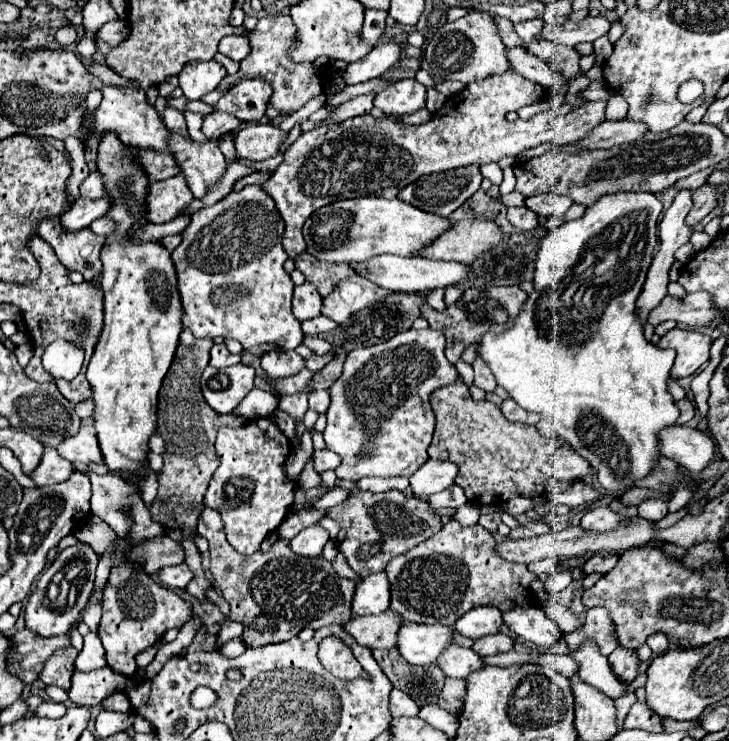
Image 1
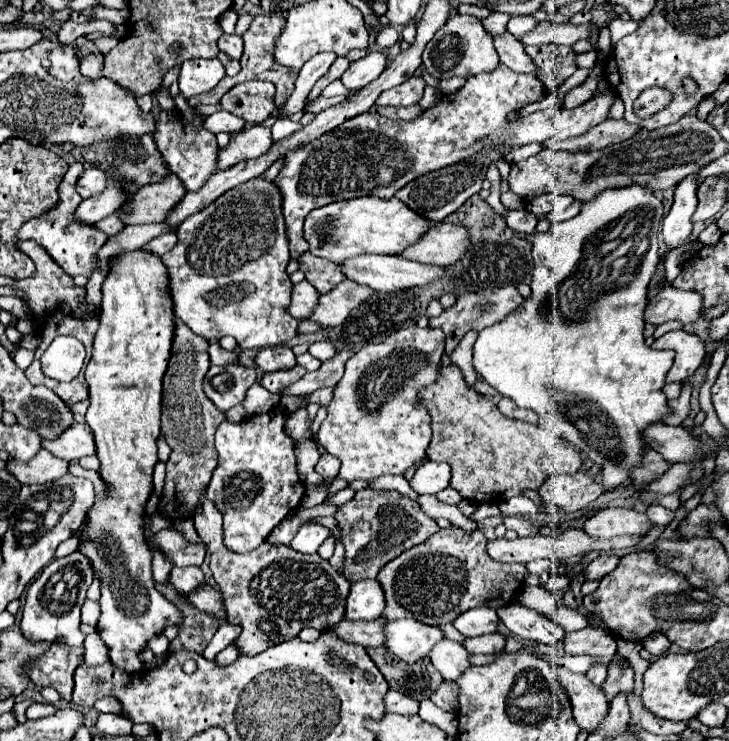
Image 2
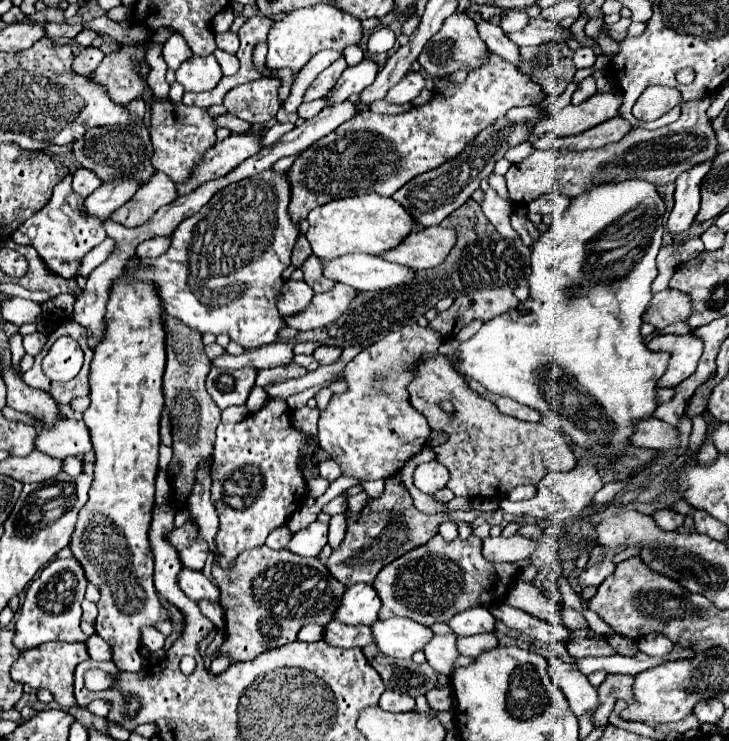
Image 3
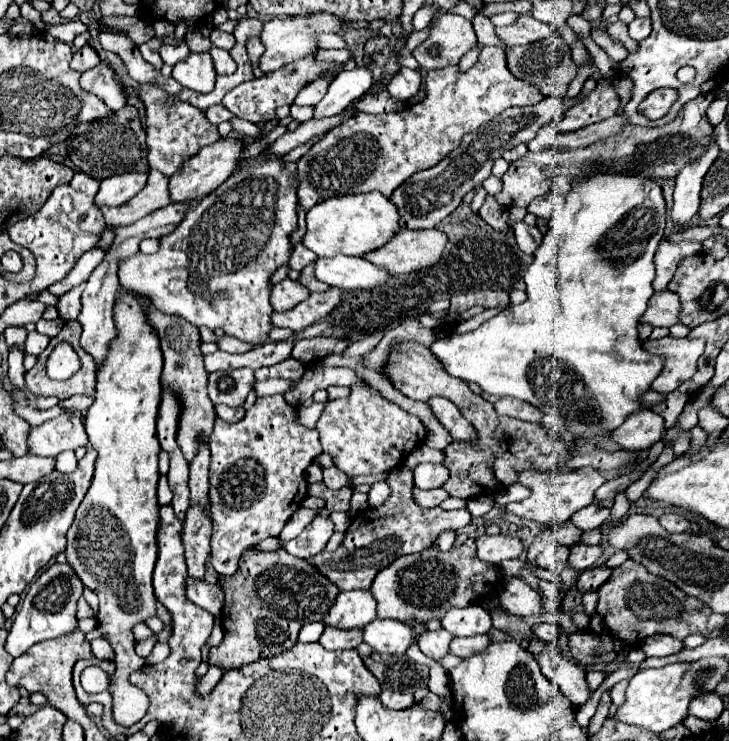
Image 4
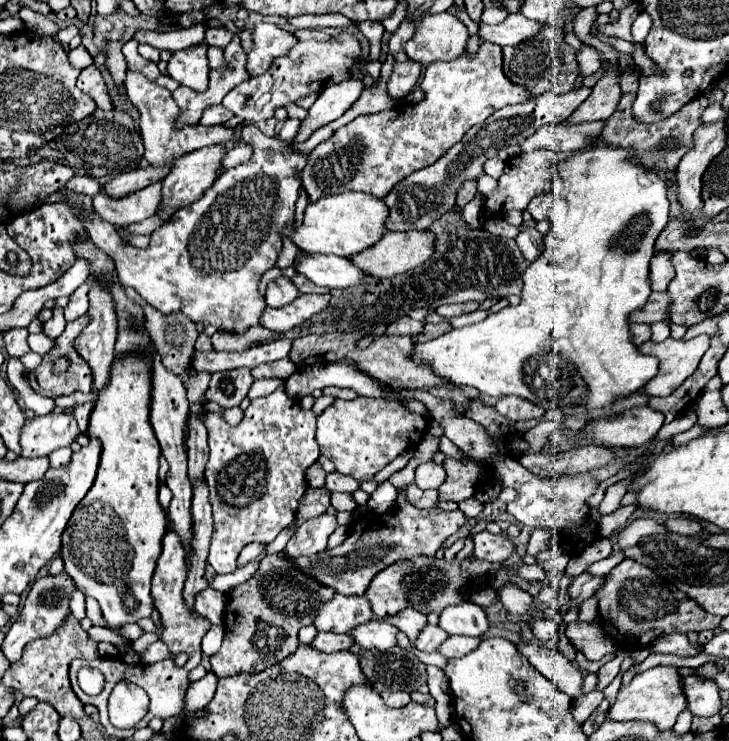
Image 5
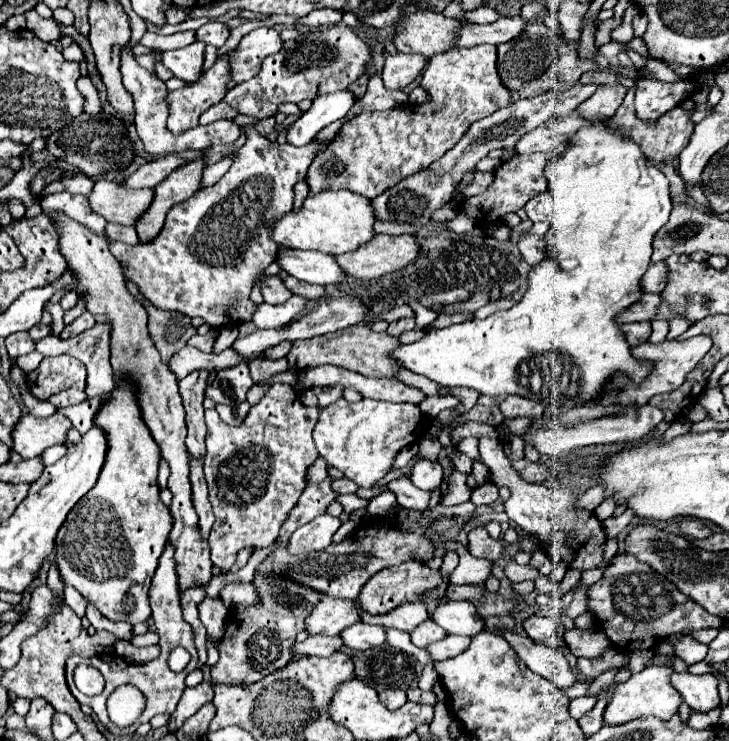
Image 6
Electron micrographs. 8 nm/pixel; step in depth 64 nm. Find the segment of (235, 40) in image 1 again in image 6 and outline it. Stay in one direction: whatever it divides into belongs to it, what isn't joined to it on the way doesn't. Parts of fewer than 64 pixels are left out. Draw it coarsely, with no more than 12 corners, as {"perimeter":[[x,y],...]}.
{"perimeter":[[208,22],[196,30],[198,40],[216,48],[224,46],[230,28]]}

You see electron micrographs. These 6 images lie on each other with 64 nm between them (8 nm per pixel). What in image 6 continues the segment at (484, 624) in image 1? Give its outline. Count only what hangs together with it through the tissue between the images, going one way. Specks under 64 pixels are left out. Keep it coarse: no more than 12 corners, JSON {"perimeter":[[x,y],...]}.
{"perimeter":[[446,602],[434,622],[446,634],[476,636],[484,618],[472,602]]}

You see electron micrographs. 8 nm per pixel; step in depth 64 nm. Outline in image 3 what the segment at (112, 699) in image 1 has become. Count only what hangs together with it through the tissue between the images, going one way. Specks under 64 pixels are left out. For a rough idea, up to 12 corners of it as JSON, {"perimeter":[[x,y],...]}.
{"perimeter":[[94,700],[88,710],[96,716],[106,718],[110,702]]}

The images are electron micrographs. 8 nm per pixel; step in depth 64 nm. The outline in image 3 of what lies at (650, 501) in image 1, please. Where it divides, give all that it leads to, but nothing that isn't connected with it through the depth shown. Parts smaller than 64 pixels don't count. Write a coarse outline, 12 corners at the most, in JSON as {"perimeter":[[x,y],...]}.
{"perimeter":[[656,510],[656,524],[662,530],[676,530],[684,520],[672,510]]}

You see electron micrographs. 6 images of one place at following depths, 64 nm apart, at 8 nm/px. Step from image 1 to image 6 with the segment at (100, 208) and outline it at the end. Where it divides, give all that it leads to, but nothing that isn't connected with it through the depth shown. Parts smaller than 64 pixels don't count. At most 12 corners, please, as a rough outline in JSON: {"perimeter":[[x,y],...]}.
{"perimeter":[[160,156],[124,178],[126,188],[154,188],[174,168],[180,156]]}

